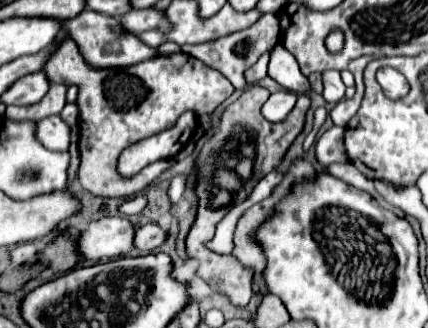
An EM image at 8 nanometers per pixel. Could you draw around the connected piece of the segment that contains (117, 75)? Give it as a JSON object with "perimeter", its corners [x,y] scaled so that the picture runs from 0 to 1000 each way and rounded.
{"perimeter":[[[171,122],[147,128],[129,152],[129,165],[110,183],[100,220],[129,256],[185,268],[185,561],[203,585],[250,604],[301,604],[339,579],[400,503],[395,488],[374,488],[334,512],[311,543],[287,543],[269,506],[278,470],[301,439],[400,390],[437,335],[456,335],[465,354],[479,341],[498,341],[549,274],[512,213],[446,177],[432,159],[362,171],[315,201],[259,213],[203,195]]]}

